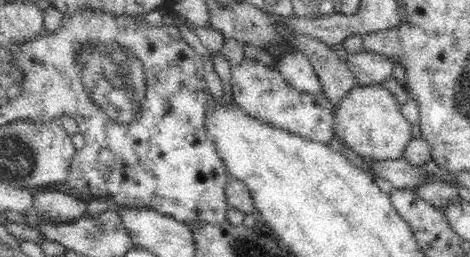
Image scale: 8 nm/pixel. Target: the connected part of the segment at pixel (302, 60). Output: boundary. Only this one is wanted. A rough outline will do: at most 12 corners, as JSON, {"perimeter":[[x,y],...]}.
{"perimeter":[[286,52],[275,63],[297,91],[323,93],[308,55]]}

